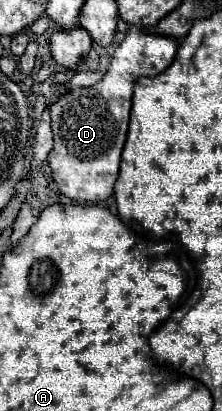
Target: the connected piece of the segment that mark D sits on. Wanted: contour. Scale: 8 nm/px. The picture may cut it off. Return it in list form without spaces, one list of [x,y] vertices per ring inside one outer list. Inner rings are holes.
[[[131,27],[123,43],[115,49],[105,77],[97,85],[89,89],[71,89],[49,107],[55,145],[47,155],[47,163],[59,191],[65,197],[97,203],[113,195],[129,127],[133,85],[139,77],[155,77],[163,73],[163,69],[171,65],[175,53],[177,39],[149,35]]]

